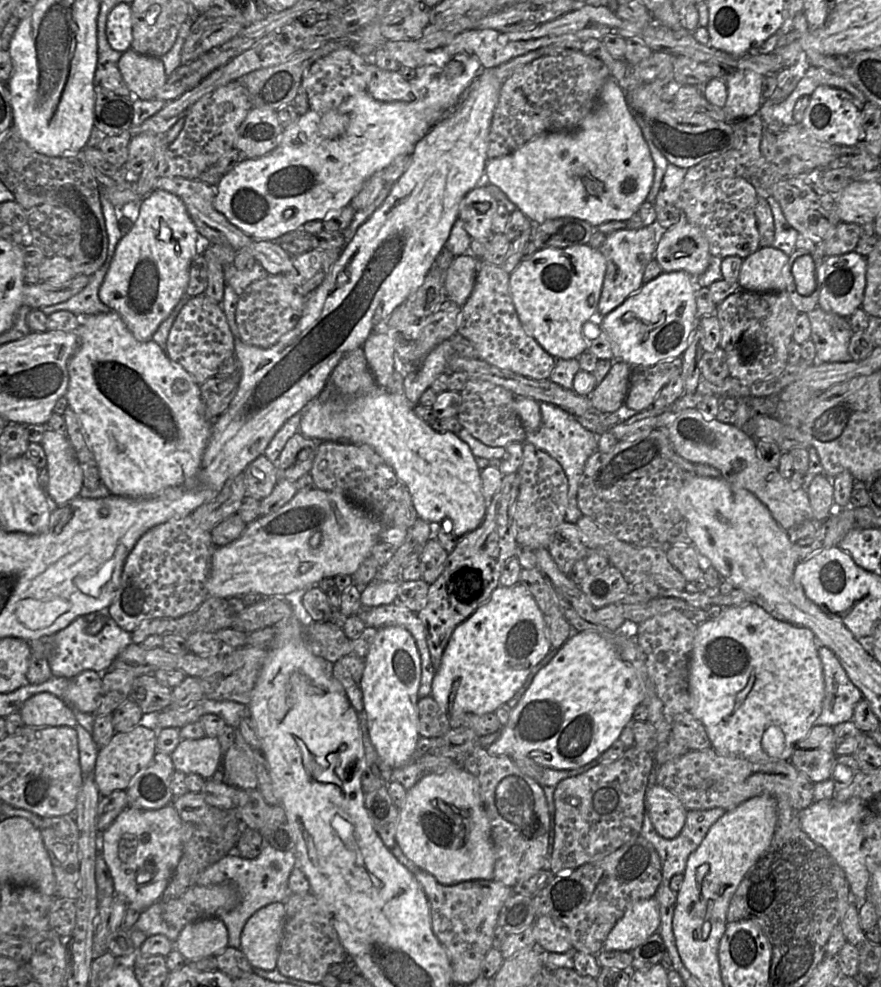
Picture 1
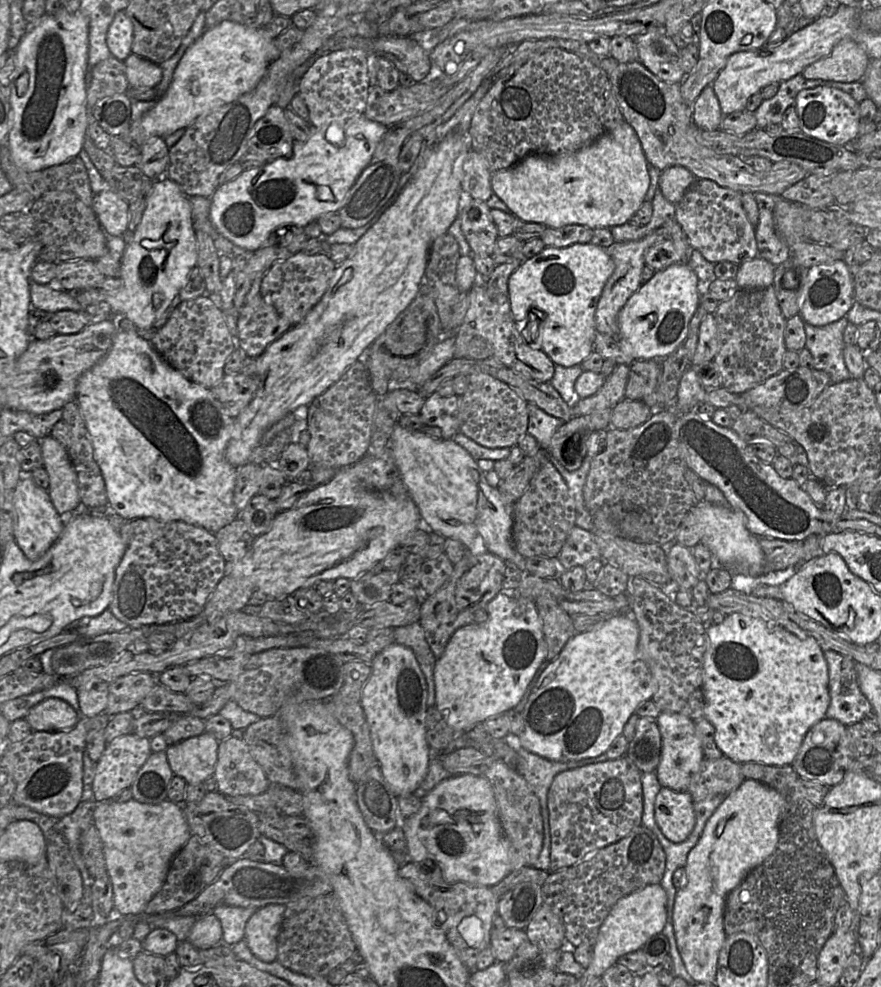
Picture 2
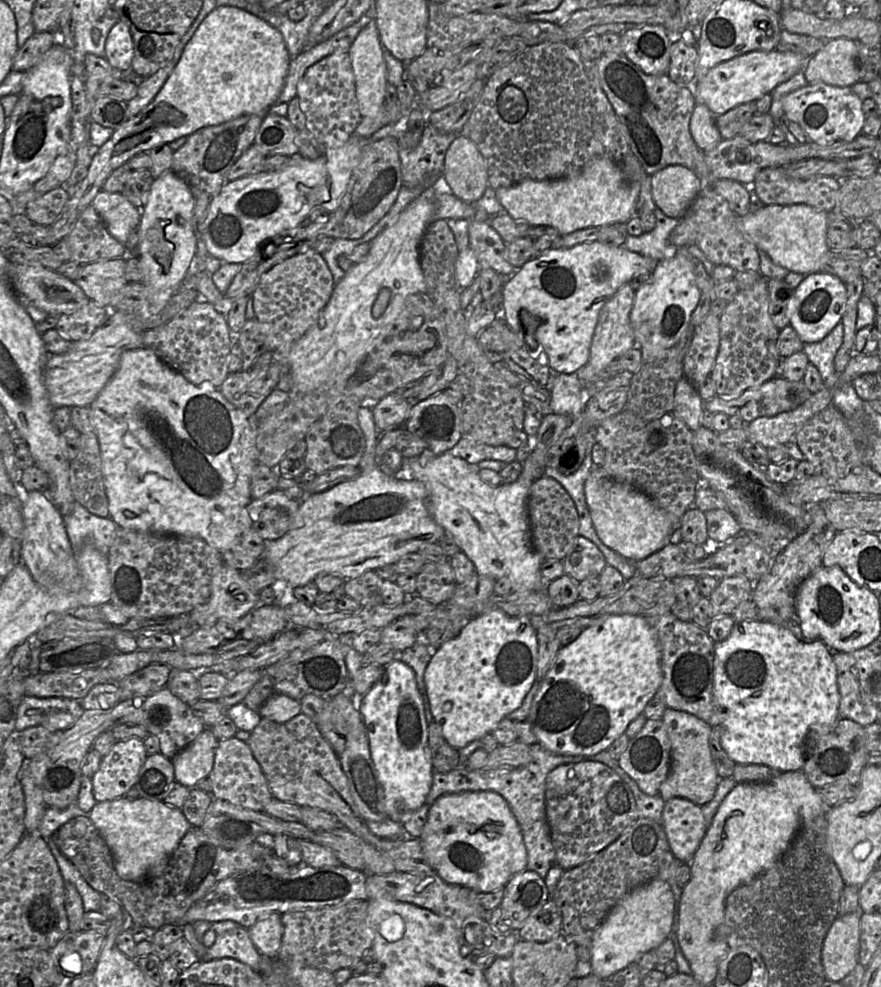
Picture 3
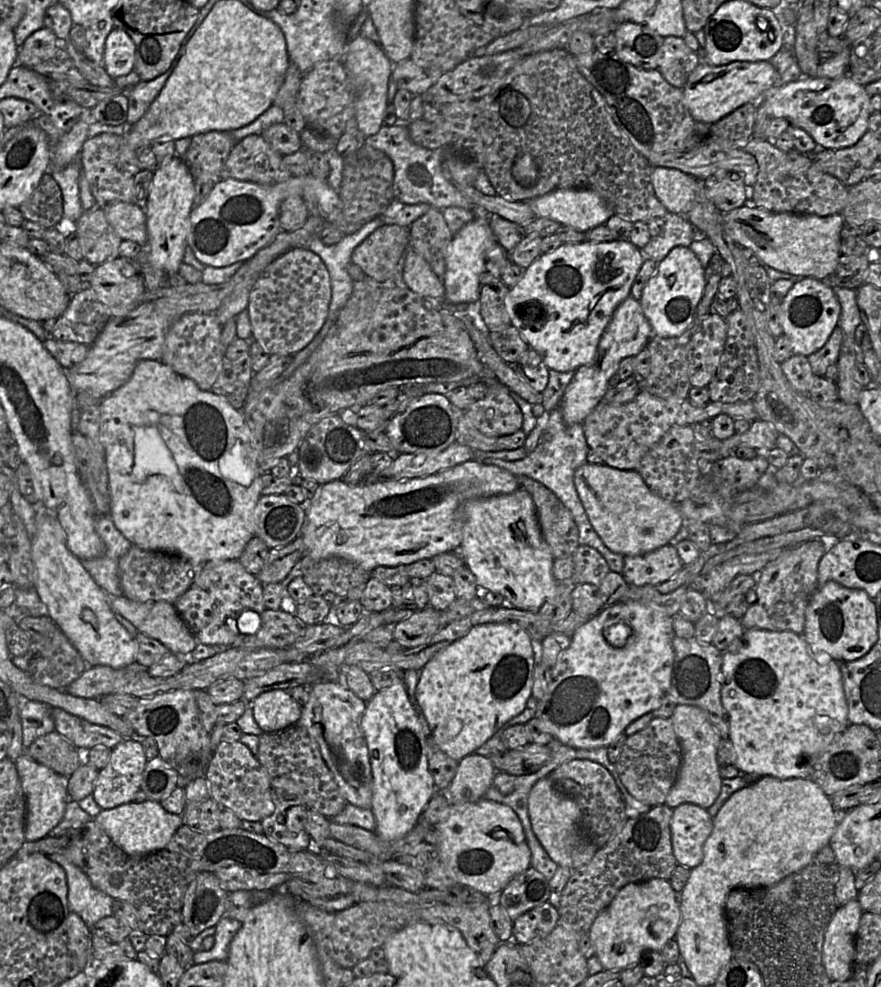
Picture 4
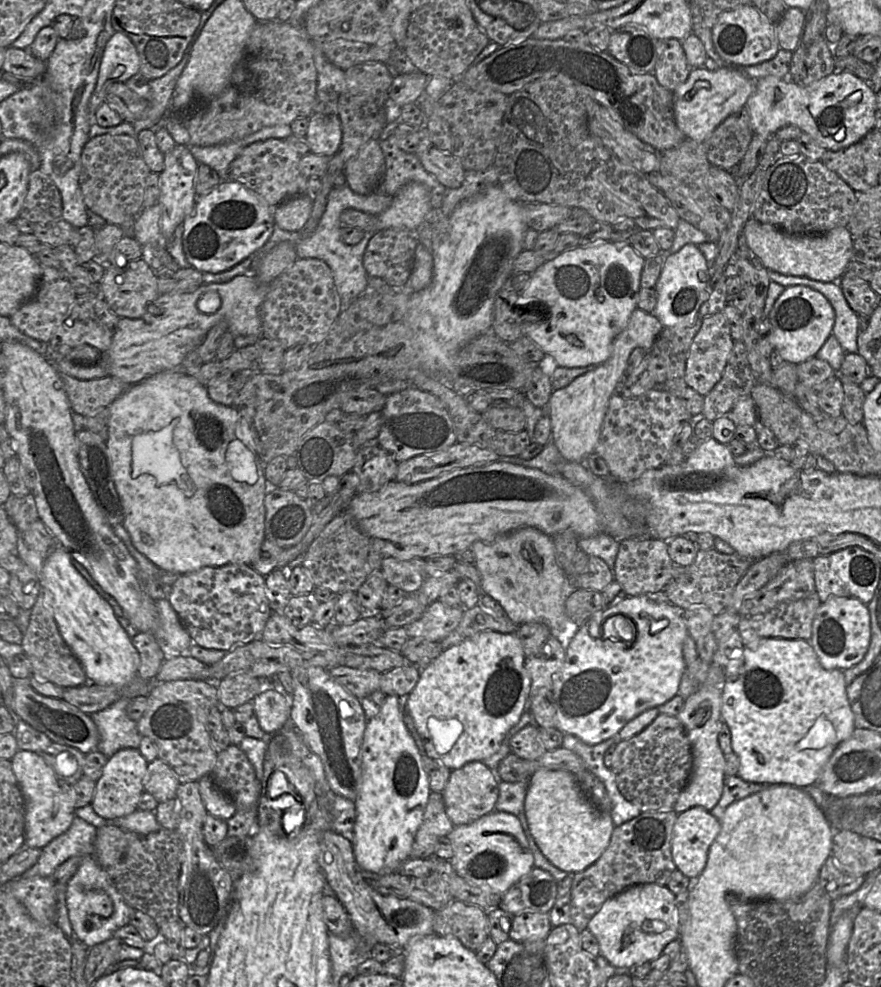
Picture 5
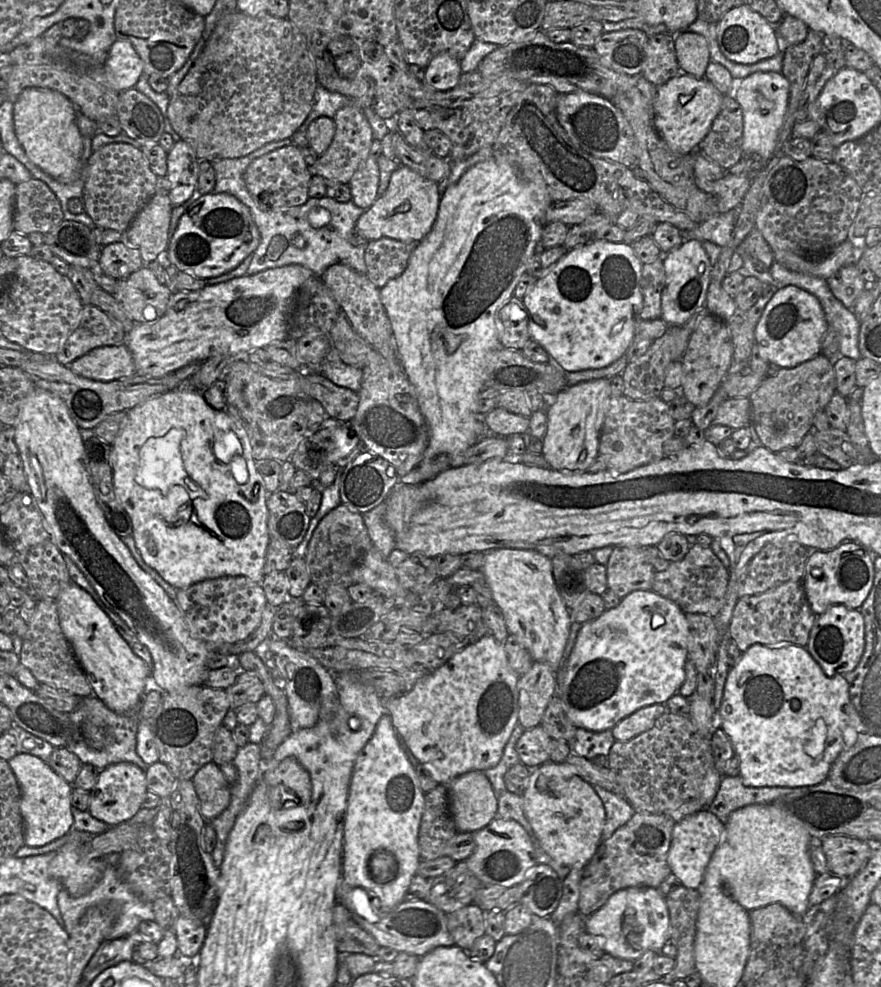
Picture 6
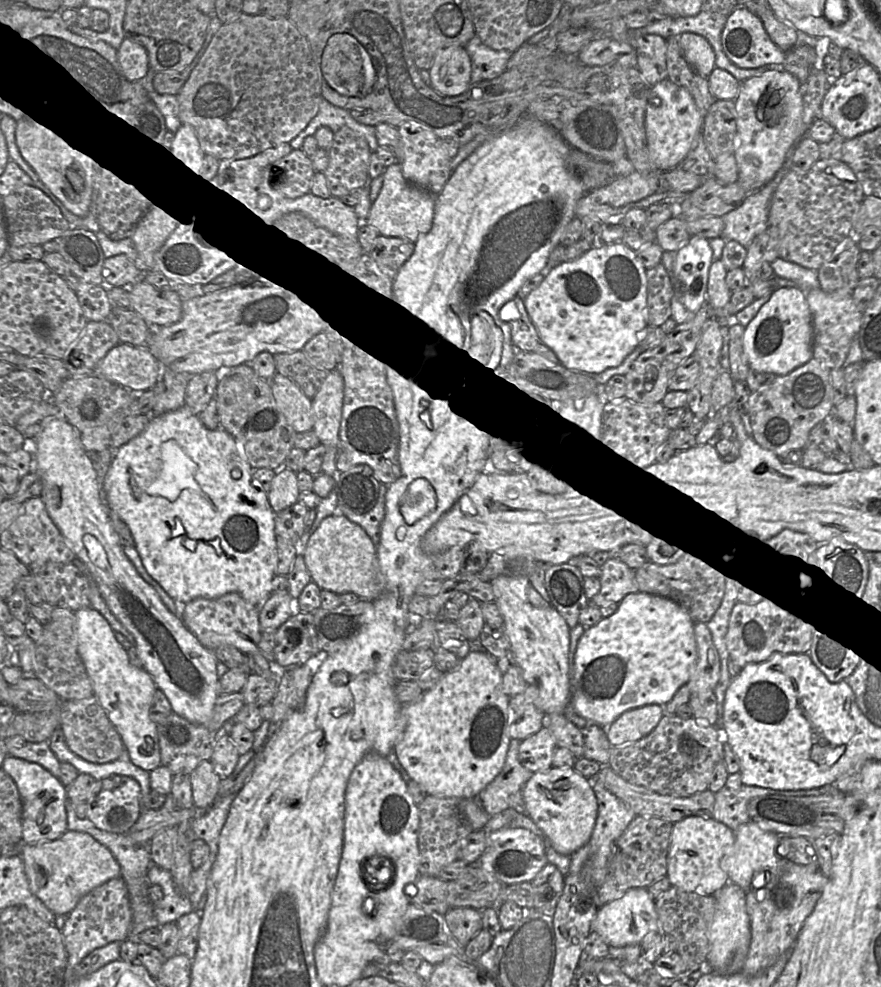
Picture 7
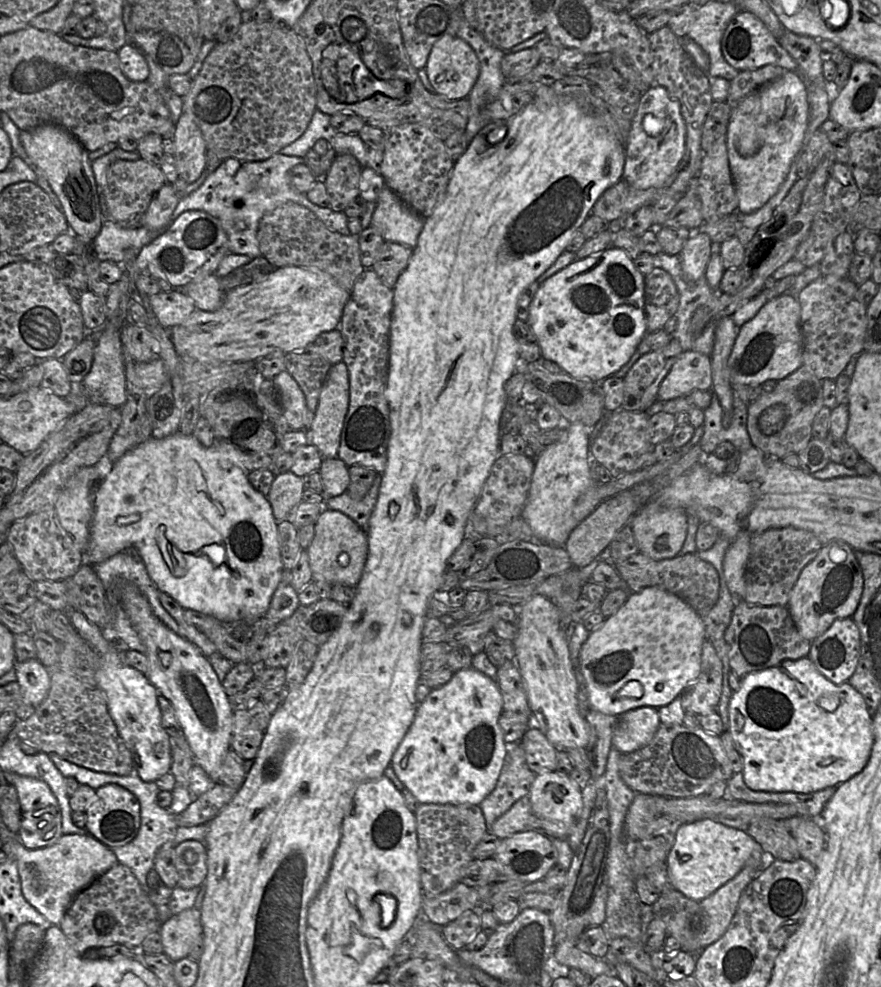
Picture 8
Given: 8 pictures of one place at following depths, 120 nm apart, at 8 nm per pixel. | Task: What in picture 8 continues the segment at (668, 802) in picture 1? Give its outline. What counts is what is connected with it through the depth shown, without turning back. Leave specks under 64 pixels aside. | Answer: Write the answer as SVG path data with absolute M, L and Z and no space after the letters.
M710 819L681 825L667 856L672 887L686 897L700 901L734 878L751 858L759 844L747 833Z

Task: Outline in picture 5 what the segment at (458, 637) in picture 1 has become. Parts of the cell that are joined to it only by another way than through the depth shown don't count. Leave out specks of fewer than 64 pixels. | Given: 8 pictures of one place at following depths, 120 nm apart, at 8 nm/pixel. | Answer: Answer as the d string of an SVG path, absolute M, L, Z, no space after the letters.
M483 631L456 645L445 649L435 660L421 668L420 678L415 688L407 695L400 697L401 712L412 718L415 729L423 741L426 753L441 764L455 770L472 761L483 761L494 754L500 747L507 732L518 723L522 713L528 708L531 680L525 668L526 656L520 639L515 633L500 633L497 631Z

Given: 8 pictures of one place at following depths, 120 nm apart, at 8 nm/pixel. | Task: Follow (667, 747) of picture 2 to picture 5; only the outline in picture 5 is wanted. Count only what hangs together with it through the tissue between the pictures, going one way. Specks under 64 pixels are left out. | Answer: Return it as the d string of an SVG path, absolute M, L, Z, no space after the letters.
M710 663L706 680L694 694L685 699L683 709L676 716L686 730L693 755L691 776L673 806L673 810L677 814L692 807L702 807L707 811L711 811L721 798L726 776L724 772L726 761L719 746L718 734L722 722L721 696L724 682L725 670L721 665Z

